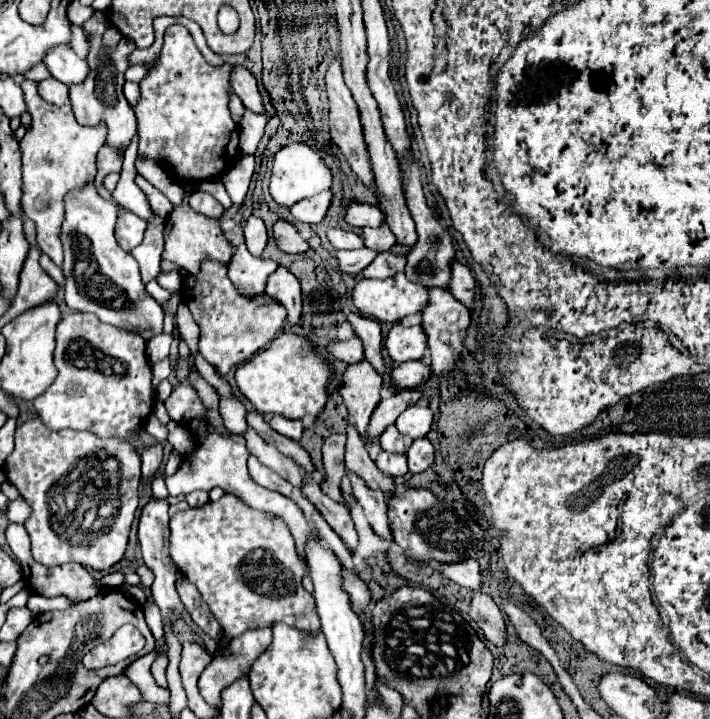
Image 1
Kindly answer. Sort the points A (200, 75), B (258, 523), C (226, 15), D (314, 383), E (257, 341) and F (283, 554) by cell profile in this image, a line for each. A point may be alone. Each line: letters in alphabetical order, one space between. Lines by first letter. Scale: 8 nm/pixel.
A
B F
C
D
E

